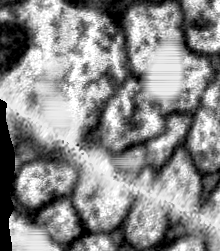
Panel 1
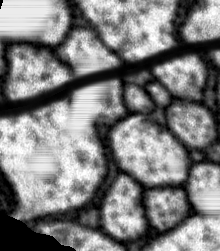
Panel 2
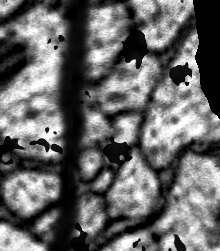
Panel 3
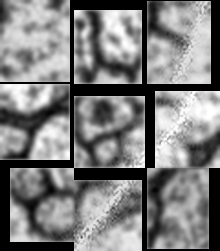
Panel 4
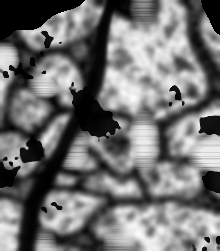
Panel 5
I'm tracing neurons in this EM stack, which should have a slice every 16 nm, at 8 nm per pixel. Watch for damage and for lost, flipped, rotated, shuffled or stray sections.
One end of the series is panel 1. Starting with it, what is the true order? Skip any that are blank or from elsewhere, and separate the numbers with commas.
1, 2, 3, 5, 4

